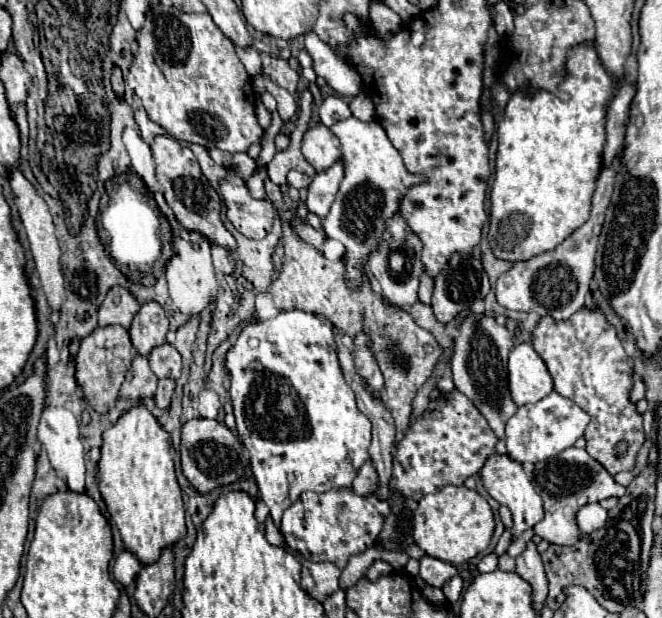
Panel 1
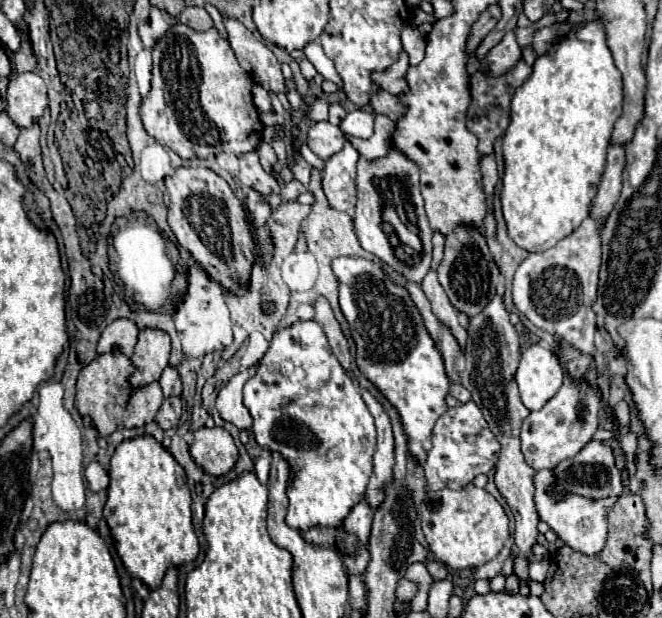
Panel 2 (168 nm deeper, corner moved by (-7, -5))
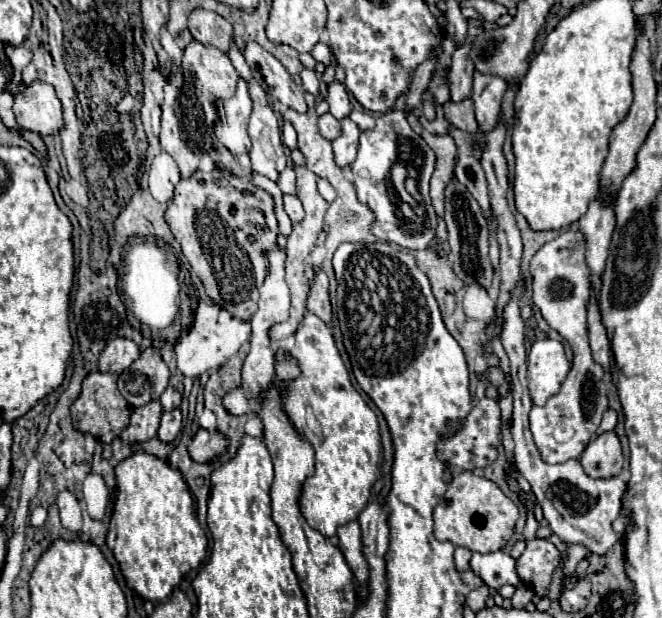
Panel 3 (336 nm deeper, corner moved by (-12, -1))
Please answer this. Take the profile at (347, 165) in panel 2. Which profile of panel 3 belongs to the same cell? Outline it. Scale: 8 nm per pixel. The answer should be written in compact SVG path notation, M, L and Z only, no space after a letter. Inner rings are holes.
M350 117L340 119L340 123L342 123L342 135L332 141L332 147L334 147L336 163L340 167L348 167L356 159L360 129L356 127L356 123L352 123Z

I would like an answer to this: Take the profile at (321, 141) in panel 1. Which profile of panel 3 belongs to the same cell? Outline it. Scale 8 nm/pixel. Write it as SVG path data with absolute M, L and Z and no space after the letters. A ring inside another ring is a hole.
M324 113L318 117L318 127L320 127L320 133L328 139L328 141L334 141L338 135L340 135L340 121L332 115L332 113Z

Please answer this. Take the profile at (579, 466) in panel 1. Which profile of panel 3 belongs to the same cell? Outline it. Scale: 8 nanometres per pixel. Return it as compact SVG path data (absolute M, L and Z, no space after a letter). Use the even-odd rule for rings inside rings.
M614 431L602 433L598 435L582 453L580 463L584 467L584 471L594 477L616 477L620 475L622 467L624 467L624 453L622 453L622 445L616 437Z

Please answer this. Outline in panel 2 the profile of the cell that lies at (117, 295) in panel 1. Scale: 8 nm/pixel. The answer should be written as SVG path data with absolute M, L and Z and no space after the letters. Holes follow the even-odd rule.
M115 319L115 323L109 323L99 339L97 353L107 353L111 349L119 349L127 357L133 355L133 347L137 343L139 327L131 319Z

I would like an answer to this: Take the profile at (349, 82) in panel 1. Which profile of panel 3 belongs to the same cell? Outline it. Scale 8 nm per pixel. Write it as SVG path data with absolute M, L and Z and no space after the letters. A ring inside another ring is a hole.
M318 43L318 45L312 49L312 57L314 57L316 61L324 63L324 65L330 65L330 49L328 49L328 45Z

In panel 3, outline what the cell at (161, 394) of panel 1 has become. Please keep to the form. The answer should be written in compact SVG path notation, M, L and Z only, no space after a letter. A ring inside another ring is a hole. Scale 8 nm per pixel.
M174 409L170 413L164 413L160 419L160 429L158 429L158 439L164 443L172 443L176 435L180 433L182 427L182 415L180 409Z

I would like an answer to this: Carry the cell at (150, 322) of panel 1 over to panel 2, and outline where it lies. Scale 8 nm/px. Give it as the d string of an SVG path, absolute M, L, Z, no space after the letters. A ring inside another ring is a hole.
M141 329L135 353L131 355L131 361L137 367L137 375L129 379L131 389L143 387L151 381L157 381L161 371L169 363L171 353L171 339L163 329Z

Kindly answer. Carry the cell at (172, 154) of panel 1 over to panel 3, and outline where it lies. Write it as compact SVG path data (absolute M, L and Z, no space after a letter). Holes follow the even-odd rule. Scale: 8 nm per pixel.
M214 169L210 173L196 171L190 179L182 179L176 189L174 197L164 215L172 235L182 247L184 257L188 259L194 273L204 283L206 295L218 307L224 307L232 317L250 321L256 313L258 301L258 287L268 275L268 259L266 253L276 247L278 237L278 221L274 215L274 201L268 191L258 189L248 179L240 179L228 171Z

